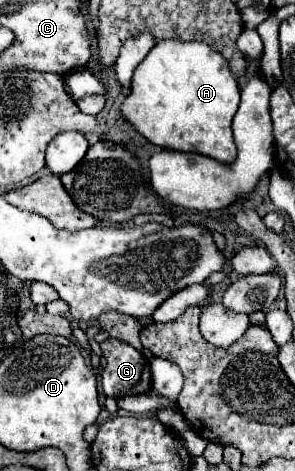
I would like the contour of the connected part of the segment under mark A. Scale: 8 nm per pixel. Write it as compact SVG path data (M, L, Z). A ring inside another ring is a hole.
M162 41L134 71L130 95L122 103L122 115L154 145L232 163L236 159L232 117L238 111L238 103L240 87L220 53L198 41Z

